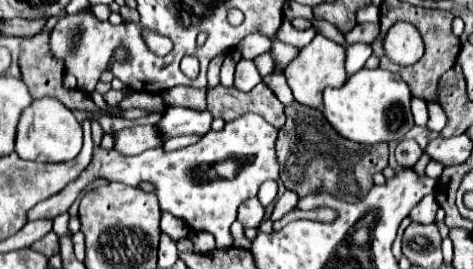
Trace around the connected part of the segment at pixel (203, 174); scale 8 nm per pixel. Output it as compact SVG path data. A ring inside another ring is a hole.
M245 113L239 119L227 123L221 131L209 131L203 135L195 145L189 145L185 149L165 153L163 149L147 149L141 155L127 157L117 153L115 149L105 151L99 147L99 141L103 137L103 129L97 123L97 119L91 119L93 127L93 141L95 141L95 155L87 171L81 173L81 177L73 183L69 183L61 193L37 203L29 213L27 221L37 219L55 219L61 213L67 213L75 197L95 179L105 177L109 181L119 181L131 187L137 187L141 181L151 181L157 185L157 199L161 209L173 213L175 217L181 217L187 221L189 227L197 231L213 233L217 239L217 249L229 249L233 245L231 239L231 223L237 219L237 207L249 199L255 197L261 183L269 179L279 179L279 163L275 157L275 141L277 141L277 129L269 125L263 117L255 113ZM225 159L237 159L239 171L233 179L221 179L213 165Z

